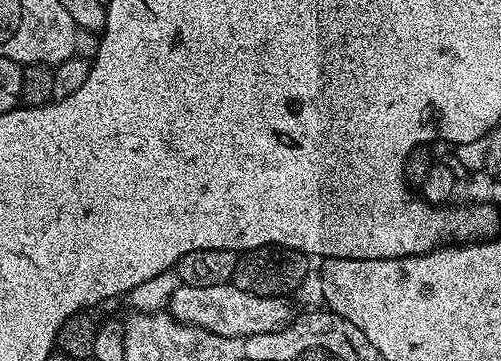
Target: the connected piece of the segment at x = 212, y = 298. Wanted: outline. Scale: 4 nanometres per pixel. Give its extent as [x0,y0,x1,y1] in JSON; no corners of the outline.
[168,284,292,338]

